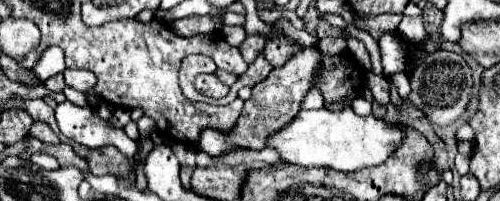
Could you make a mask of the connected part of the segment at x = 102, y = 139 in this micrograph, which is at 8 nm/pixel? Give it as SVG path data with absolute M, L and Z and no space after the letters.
M62 102L56 108L56 120L60 132L74 142L80 142L88 148L116 146L124 156L132 158L136 154L136 142L126 136L118 126L112 126L108 120L102 120L92 108L80 108L72 102Z

